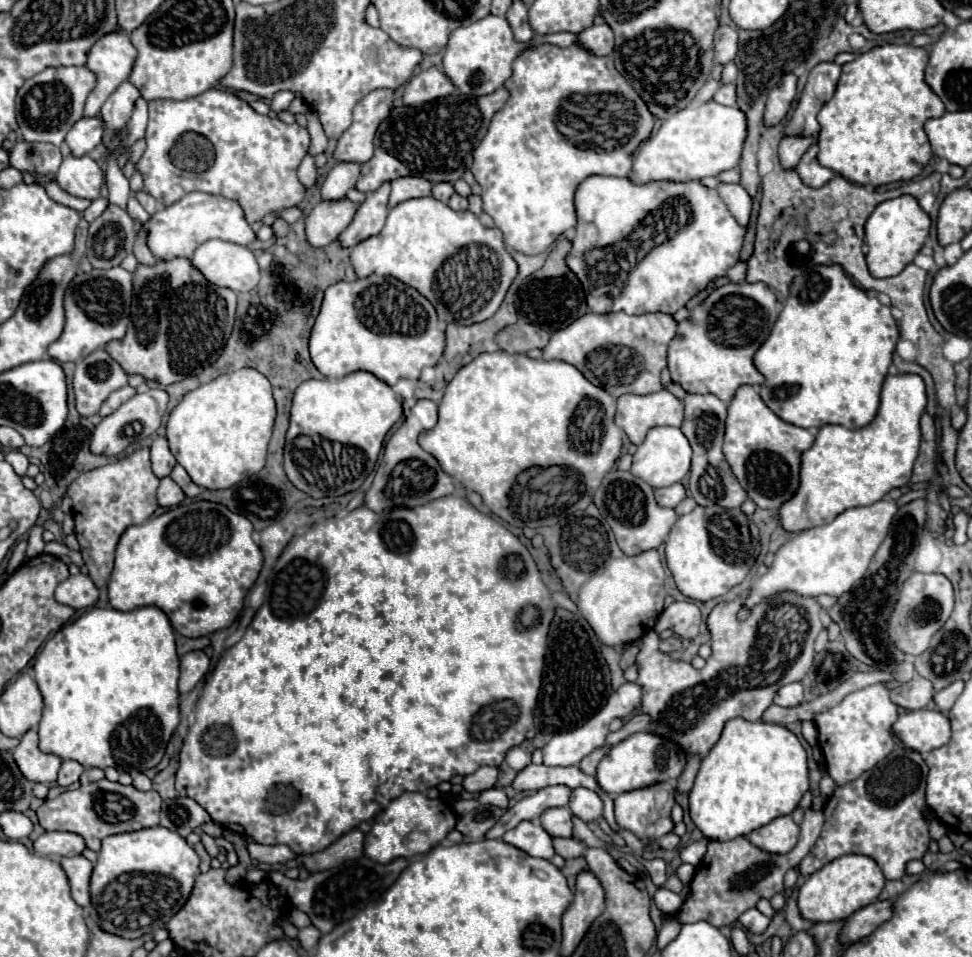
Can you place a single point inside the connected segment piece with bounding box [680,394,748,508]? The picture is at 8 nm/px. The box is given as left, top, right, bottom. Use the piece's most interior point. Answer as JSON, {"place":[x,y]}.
{"place":[711,481]}

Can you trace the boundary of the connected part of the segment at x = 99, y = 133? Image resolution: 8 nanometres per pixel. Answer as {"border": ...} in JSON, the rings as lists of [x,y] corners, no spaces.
{"border":[[[82,118],[66,134],[66,144],[72,156],[84,156],[102,144],[102,136],[104,136],[104,124],[100,118]]]}

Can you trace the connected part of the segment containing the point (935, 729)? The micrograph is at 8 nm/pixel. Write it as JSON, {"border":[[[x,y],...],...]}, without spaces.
{"border":[[[914,710],[904,712],[892,726],[892,732],[904,748],[924,754],[948,744],[950,722],[948,716],[938,710]]]}

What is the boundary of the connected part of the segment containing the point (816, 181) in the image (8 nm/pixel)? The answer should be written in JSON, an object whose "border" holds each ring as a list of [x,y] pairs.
{"border":[[[812,144],[806,150],[806,154],[800,158],[798,166],[796,166],[796,172],[800,174],[800,178],[804,180],[804,184],[808,184],[812,188],[820,188],[822,184],[826,184],[834,176],[832,170],[828,170],[828,168],[824,168],[824,166],[818,164],[816,152],[818,152],[818,146]]]}

